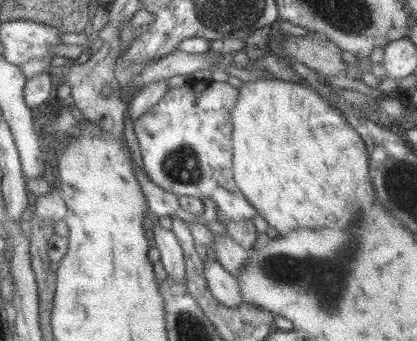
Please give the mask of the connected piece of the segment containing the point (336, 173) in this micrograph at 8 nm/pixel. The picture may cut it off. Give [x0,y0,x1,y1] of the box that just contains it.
[231,79,373,234]

